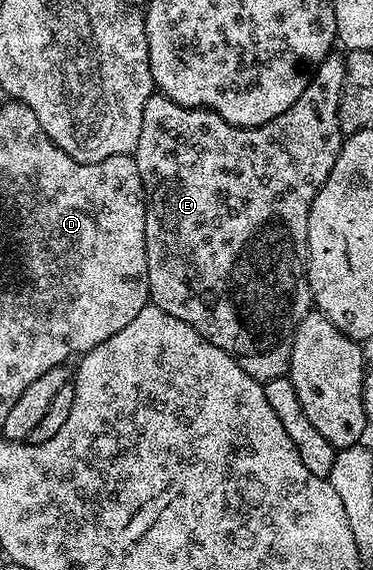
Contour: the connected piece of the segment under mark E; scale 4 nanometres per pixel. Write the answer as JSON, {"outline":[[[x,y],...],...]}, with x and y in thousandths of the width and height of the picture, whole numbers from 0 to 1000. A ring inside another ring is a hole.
{"outline":[[[893,89],[879,102],[850,118],[826,142],[820,160],[788,174],[788,181],[756,202],[724,209],[724,216],[702,216],[692,223],[638,223],[606,216],[571,191],[501,191],[466,181],[437,163],[418,160],[402,174],[391,174],[391,189],[381,195],[381,230],[370,237],[370,258],[362,265],[370,307],[381,307],[386,330],[386,361],[391,363],[391,475],[397,477],[397,519],[405,533],[424,537],[445,553],[466,553],[466,560],[488,560],[520,581],[531,581],[574,609],[595,609],[660,651],[660,658],[684,668],[710,670],[737,661],[759,661],[772,653],[783,596],[794,586],[799,567],[839,540],[836,512],[826,502],[826,386],[831,384],[831,356],[842,342],[874,321],[874,307],[895,293],[912,270],[912,256],[922,251],[925,235],[912,232],[906,195],[928,139],[922,100]]]}

